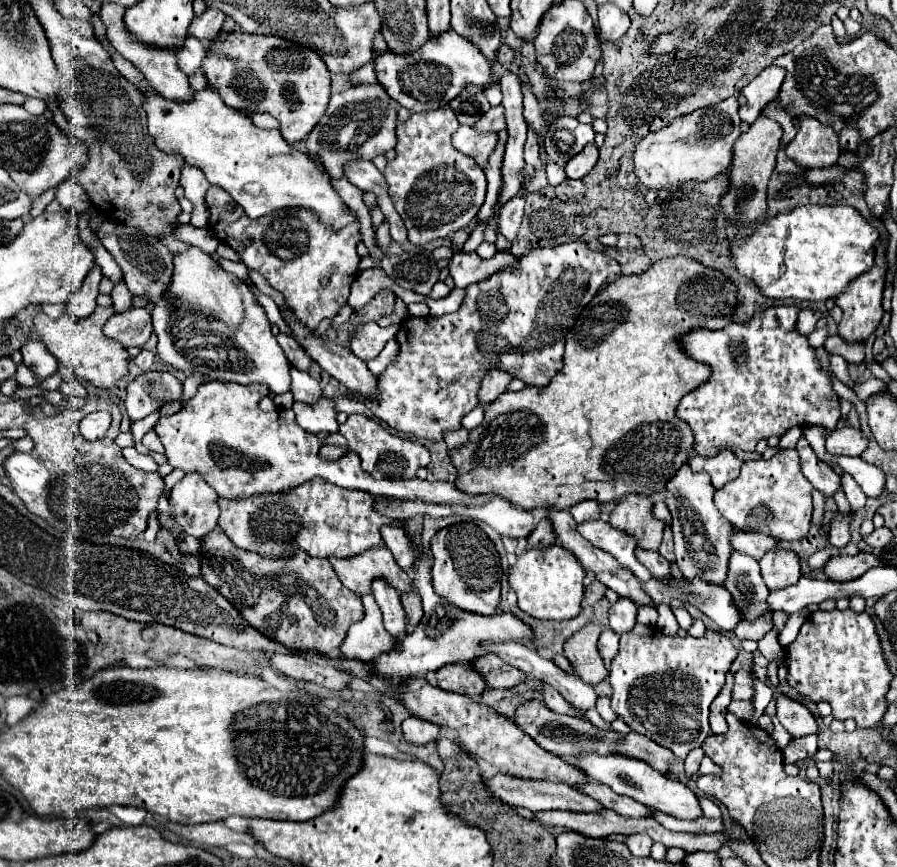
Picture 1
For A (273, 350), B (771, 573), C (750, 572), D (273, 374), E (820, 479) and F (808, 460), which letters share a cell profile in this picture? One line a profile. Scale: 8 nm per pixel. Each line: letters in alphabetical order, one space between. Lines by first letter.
A D
B
C
E F

